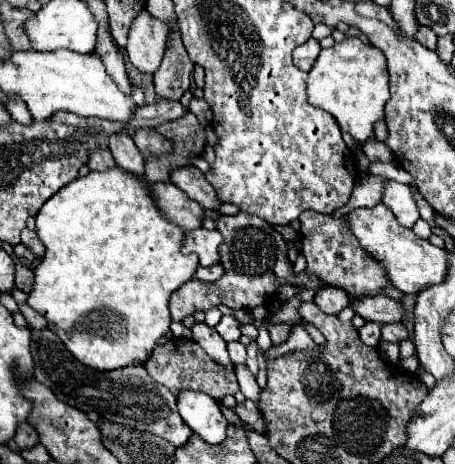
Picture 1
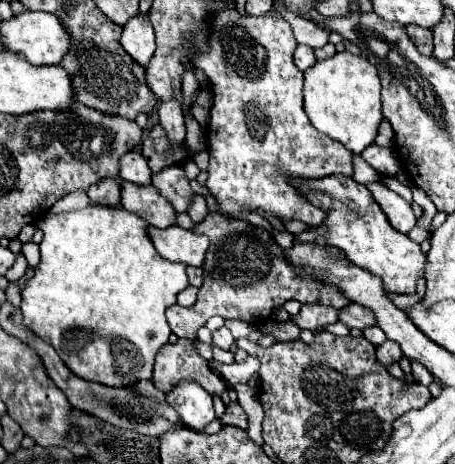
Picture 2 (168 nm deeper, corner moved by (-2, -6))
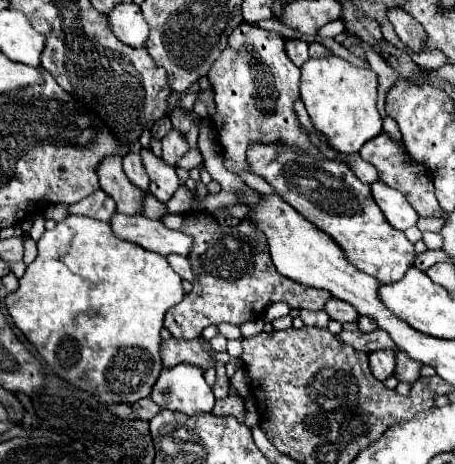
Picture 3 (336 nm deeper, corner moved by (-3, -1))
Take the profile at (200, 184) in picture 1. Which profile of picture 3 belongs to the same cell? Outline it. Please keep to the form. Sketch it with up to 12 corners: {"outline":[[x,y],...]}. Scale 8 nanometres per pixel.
{"outline":[[140,151],[150,193],[166,203],[180,187],[176,167]]}

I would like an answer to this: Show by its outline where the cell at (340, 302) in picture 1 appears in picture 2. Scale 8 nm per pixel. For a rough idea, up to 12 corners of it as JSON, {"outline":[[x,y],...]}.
{"outline":[[305,304],[291,318],[311,332],[337,322],[337,310]]}

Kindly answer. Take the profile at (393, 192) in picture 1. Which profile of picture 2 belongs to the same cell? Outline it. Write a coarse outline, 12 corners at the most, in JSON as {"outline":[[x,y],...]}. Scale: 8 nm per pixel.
{"outline":[[381,182],[367,188],[395,230],[415,226],[411,204]]}

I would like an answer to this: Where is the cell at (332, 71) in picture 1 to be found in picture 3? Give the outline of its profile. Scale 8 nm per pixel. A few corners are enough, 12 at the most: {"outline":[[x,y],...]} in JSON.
{"outline":[[338,55],[304,63],[300,97],[336,151],[382,133],[378,75]]}

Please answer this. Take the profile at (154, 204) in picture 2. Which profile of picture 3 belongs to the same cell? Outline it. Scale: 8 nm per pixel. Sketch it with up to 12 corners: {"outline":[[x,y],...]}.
{"outline":[[122,157],[98,165],[100,187],[124,215],[142,213],[146,191],[122,171]]}

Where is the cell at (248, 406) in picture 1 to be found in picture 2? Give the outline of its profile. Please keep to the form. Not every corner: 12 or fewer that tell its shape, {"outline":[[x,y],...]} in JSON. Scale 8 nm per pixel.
{"outline":[[231,402],[219,420],[237,428],[247,428],[247,414],[239,402]]}

